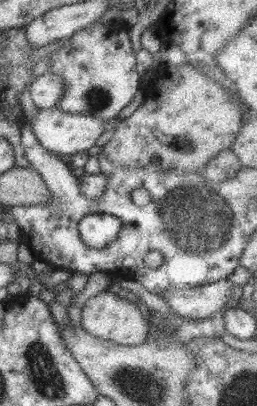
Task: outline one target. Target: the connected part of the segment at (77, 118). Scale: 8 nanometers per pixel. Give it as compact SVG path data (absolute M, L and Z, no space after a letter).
M59 108L40 109L31 120L25 117L25 123L31 124L33 134L49 153L68 158L75 153L88 152L97 143L99 136L105 131L106 121L84 113L63 112Z

